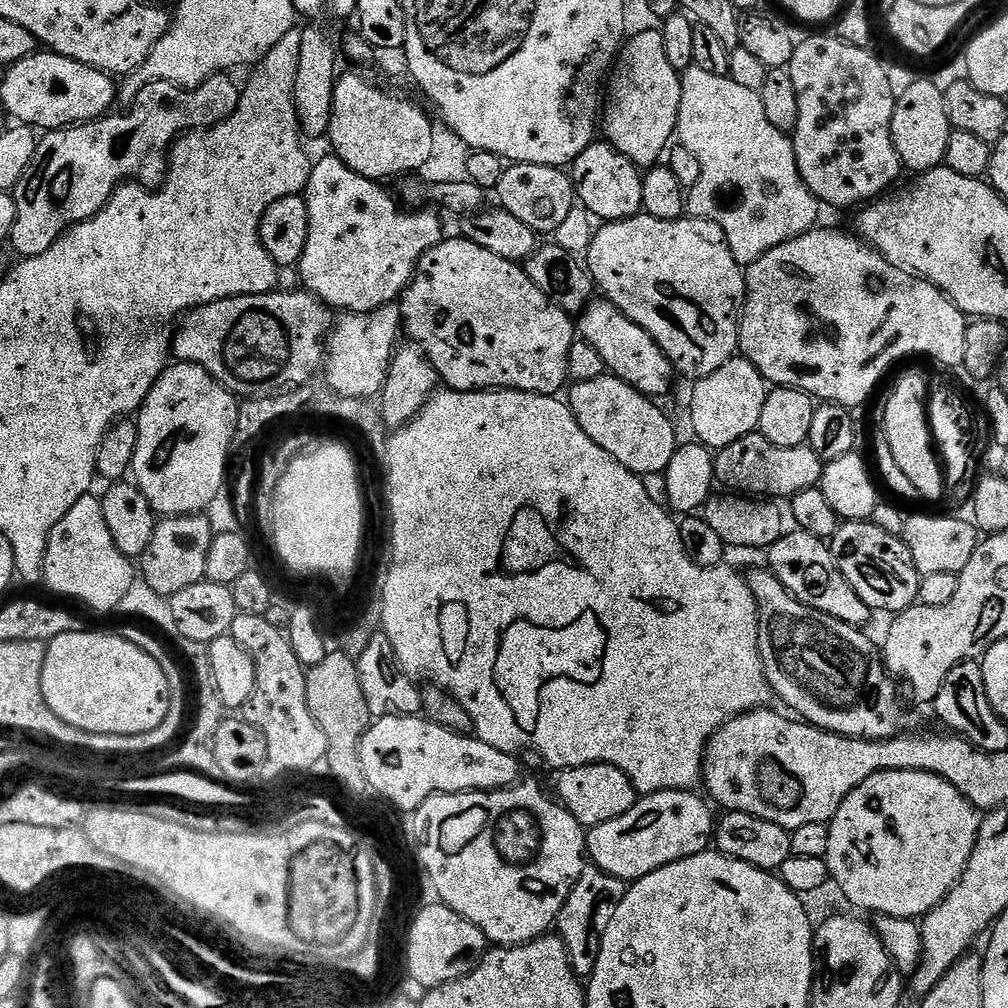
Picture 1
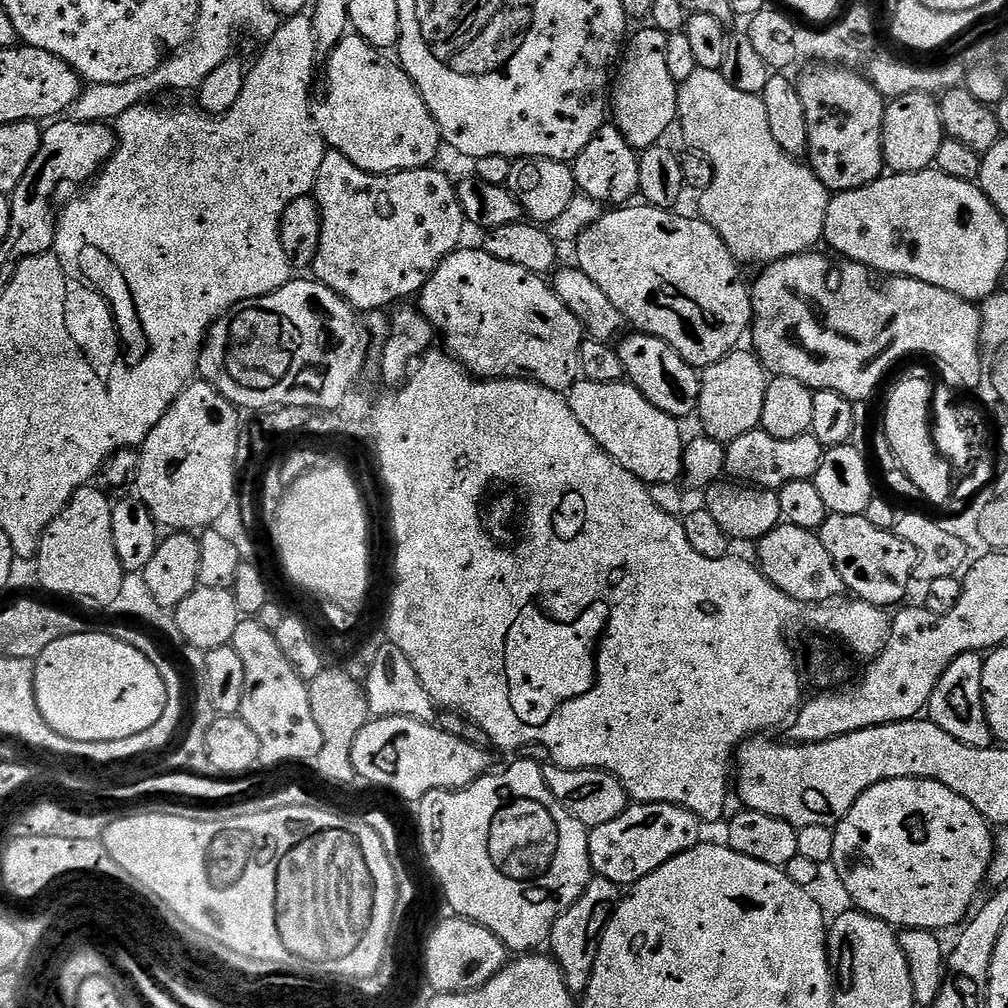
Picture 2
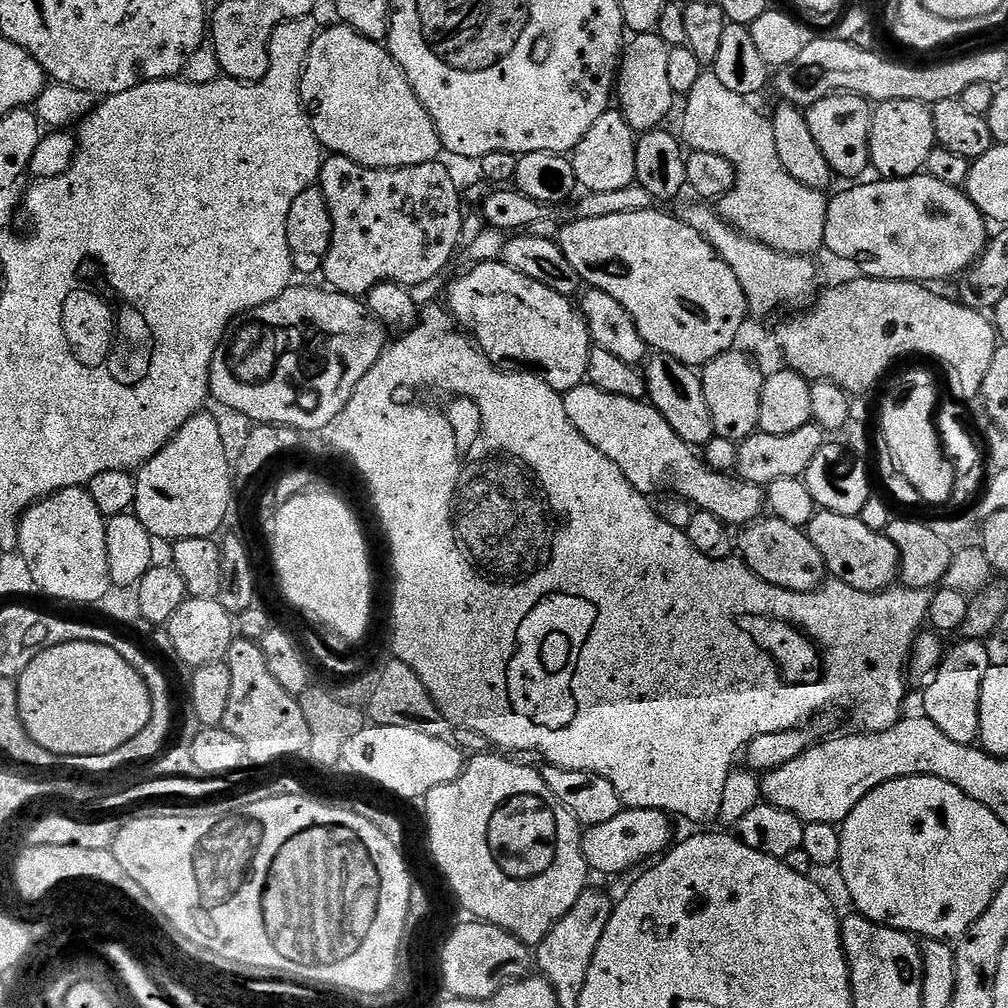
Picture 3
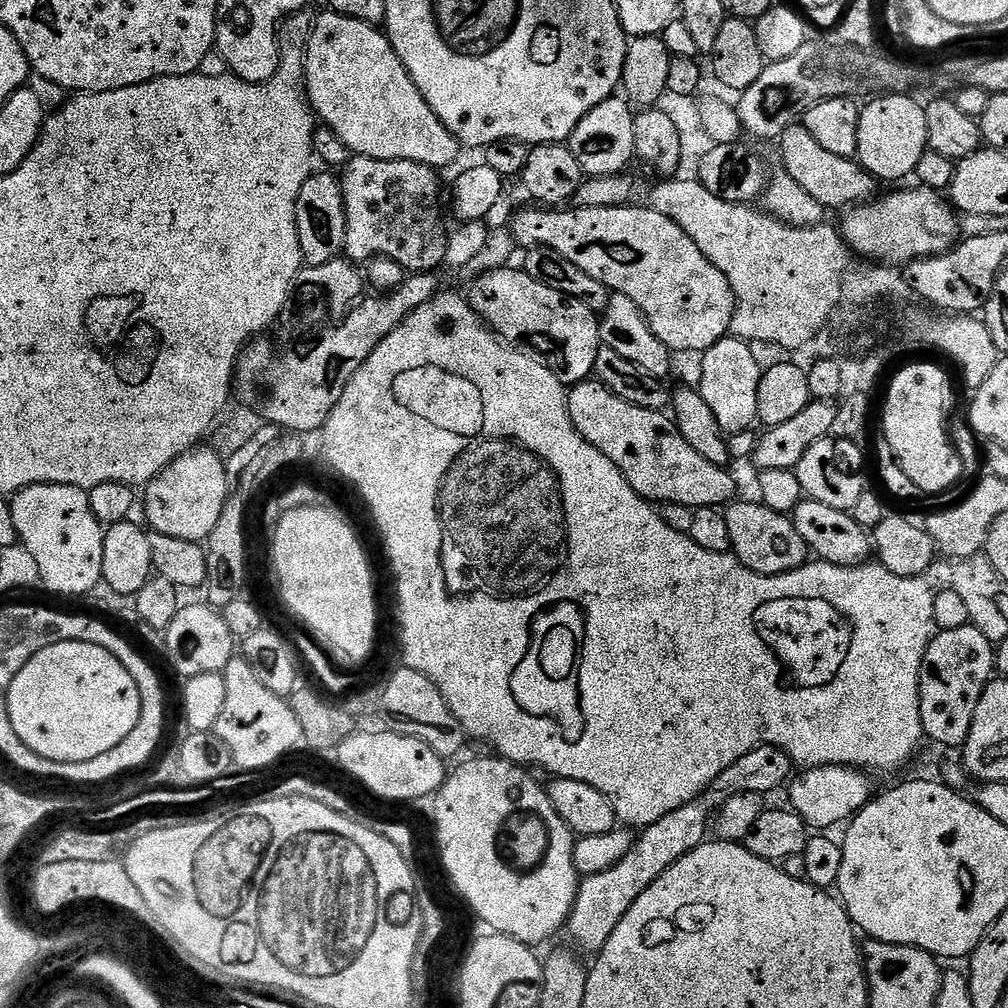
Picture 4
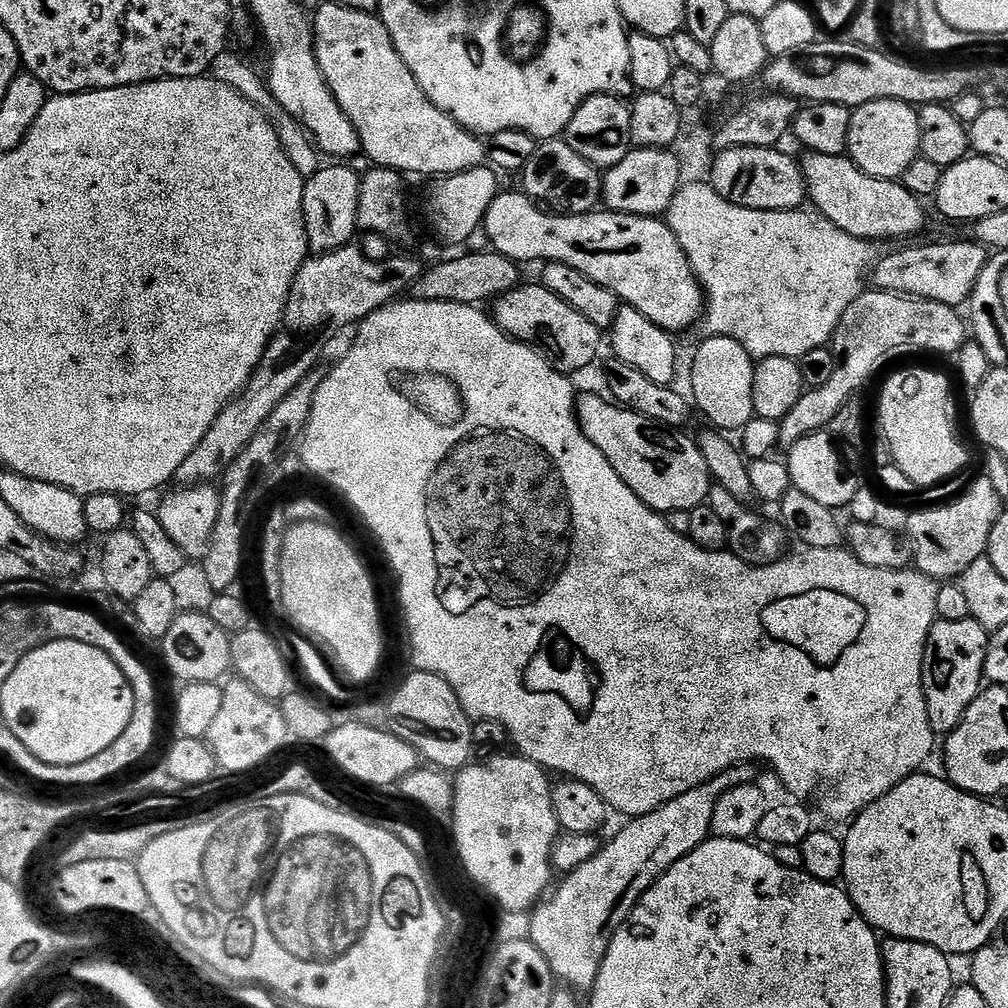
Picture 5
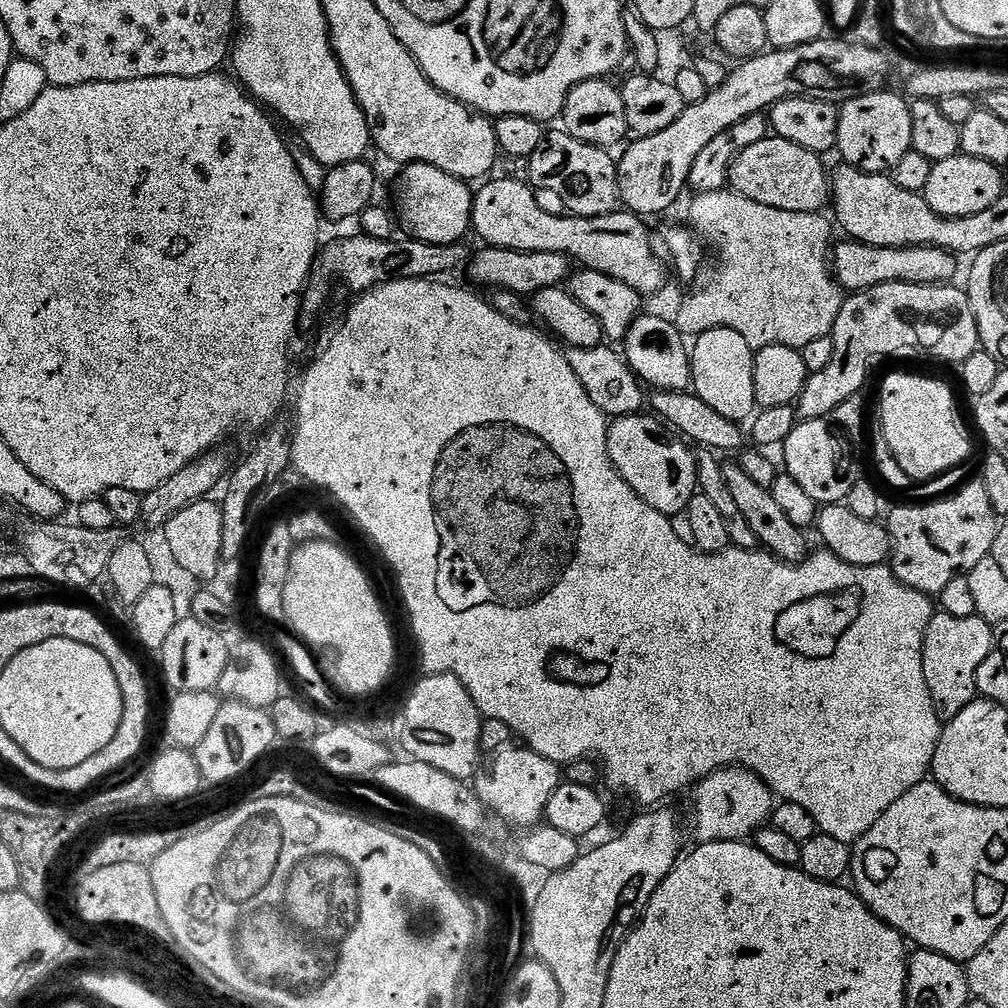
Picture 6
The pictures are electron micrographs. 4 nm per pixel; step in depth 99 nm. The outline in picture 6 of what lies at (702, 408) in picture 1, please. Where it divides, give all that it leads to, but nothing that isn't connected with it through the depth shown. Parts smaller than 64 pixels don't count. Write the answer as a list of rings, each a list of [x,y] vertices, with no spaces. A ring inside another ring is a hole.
[[[720,328],[695,337],[690,348],[692,358],[692,388],[702,402],[735,422],[749,419],[757,411],[754,394],[754,351],[738,332]]]

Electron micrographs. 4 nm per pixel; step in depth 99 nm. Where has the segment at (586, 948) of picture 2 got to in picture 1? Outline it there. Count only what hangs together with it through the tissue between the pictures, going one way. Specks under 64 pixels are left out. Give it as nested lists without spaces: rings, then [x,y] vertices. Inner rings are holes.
[[[588,866],[578,878],[570,898],[566,898],[554,928],[566,946],[570,966],[577,976],[587,978],[594,974],[594,966],[598,966],[598,950],[602,946],[602,934],[606,926],[610,926],[610,918],[614,918],[614,910],[618,910],[618,902],[622,902],[625,891],[625,881],[606,874],[601,868]]]

